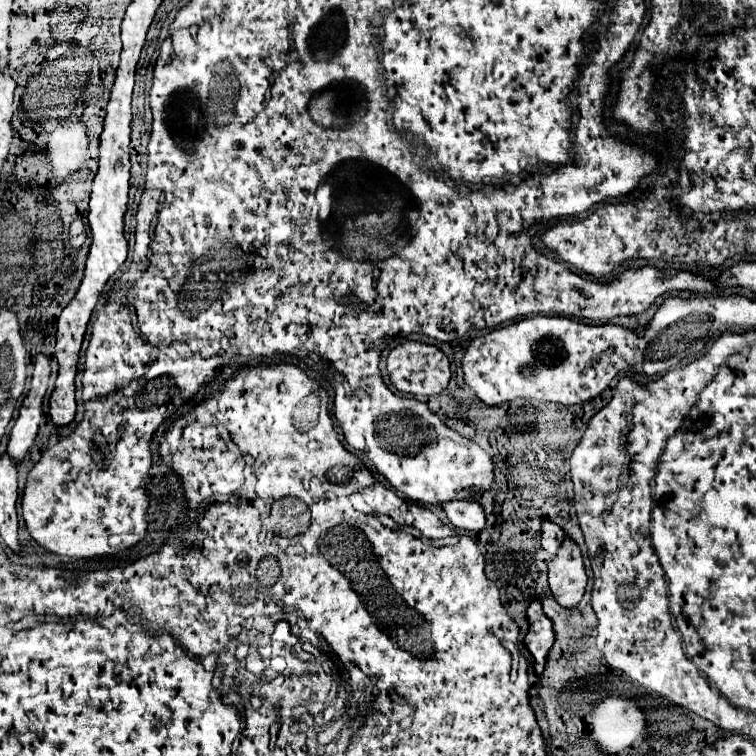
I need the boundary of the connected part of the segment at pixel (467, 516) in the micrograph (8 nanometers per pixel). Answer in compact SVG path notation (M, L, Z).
M455 499L455 501L445 501L443 511L447 519L457 527L457 529L467 529L467 531L481 531L485 527L485 513L483 507L475 499Z

